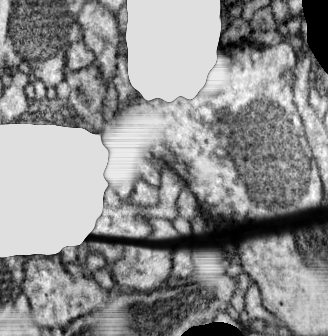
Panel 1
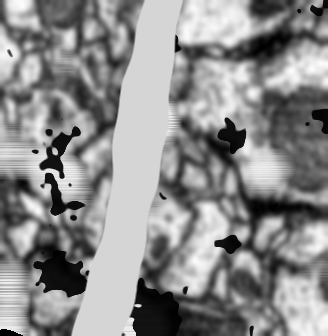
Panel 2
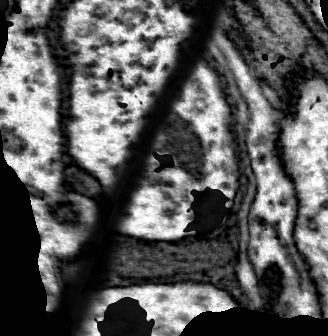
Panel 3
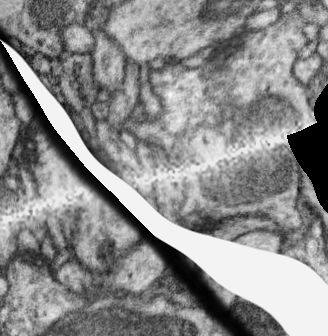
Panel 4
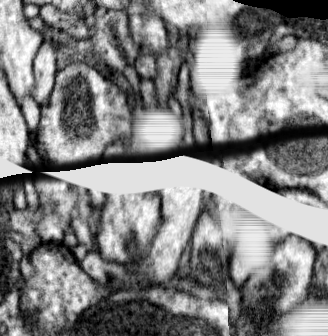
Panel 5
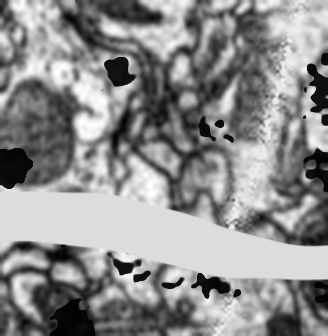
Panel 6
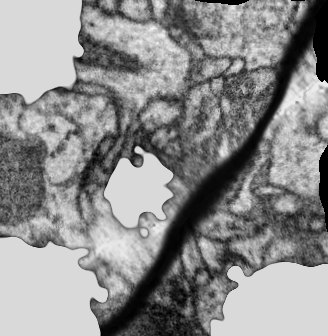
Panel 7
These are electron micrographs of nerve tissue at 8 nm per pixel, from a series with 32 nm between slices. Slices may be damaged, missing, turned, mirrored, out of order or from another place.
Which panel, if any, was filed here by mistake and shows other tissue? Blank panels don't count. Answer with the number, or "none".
3

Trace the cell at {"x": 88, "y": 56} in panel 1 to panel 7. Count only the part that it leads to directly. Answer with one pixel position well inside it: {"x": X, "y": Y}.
{"x": 203, "y": 72}

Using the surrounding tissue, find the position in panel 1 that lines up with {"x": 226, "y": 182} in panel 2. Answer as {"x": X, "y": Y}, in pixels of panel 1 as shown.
{"x": 181, "y": 199}

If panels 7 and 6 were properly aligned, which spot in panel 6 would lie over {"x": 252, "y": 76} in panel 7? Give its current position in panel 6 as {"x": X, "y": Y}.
{"x": 264, "y": 17}

